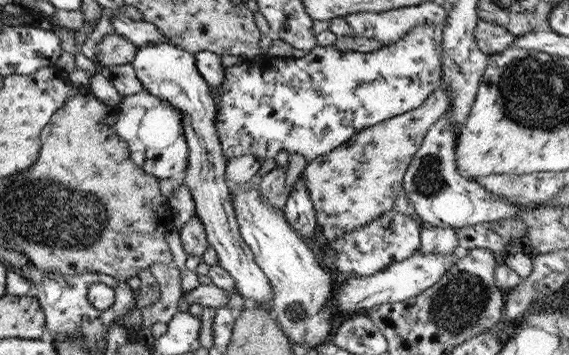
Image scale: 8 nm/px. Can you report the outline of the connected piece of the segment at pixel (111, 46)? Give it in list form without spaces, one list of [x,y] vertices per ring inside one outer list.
[[[113,32],[103,36],[96,48],[96,58],[103,67],[131,63],[136,52],[131,42]]]

